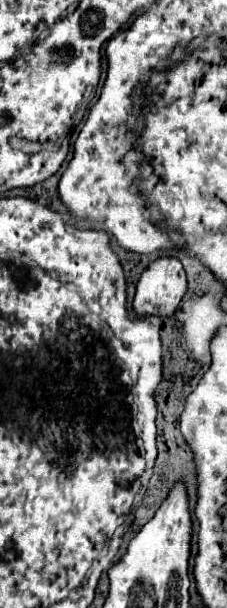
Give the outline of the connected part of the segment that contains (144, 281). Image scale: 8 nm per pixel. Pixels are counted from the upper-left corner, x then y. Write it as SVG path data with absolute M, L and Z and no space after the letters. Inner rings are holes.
M158 257L142 271L134 311L138 315L162 315L168 317L176 311L186 293L186 271L176 257Z

